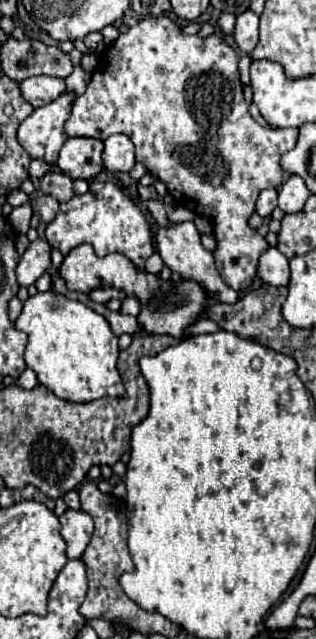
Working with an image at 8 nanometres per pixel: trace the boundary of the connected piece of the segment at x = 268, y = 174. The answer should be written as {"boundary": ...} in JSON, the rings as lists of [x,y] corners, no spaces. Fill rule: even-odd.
{"boundary":[[[149,16],[149,18],[143,18],[141,22],[133,24],[125,34],[119,34],[119,38],[117,38],[113,44],[109,44],[109,46],[105,48],[105,52],[99,56],[99,64],[97,64],[97,68],[95,68],[93,72],[95,72],[95,76],[91,74],[91,80],[89,80],[89,84],[87,84],[85,94],[79,96],[79,98],[73,102],[71,116],[69,116],[69,120],[65,122],[65,132],[67,132],[67,136],[85,136],[85,138],[97,138],[97,140],[107,140],[111,134],[117,134],[117,132],[129,136],[131,142],[135,144],[137,162],[141,162],[141,164],[151,172],[151,176],[159,178],[159,180],[167,186],[167,190],[169,190],[171,198],[175,200],[175,204],[193,210],[195,214],[207,218],[207,220],[213,224],[213,236],[215,236],[215,242],[217,242],[217,246],[215,246],[215,250],[213,250],[213,256],[215,256],[217,272],[221,274],[223,282],[225,282],[229,288],[237,290],[237,292],[247,290],[247,288],[251,286],[253,278],[257,276],[259,256],[269,248],[267,240],[265,240],[255,228],[251,228],[251,226],[247,224],[247,220],[249,220],[249,216],[255,212],[255,200],[257,200],[259,192],[261,192],[263,188],[277,188],[277,186],[283,182],[283,168],[281,168],[279,160],[281,160],[281,156],[283,156],[287,150],[291,150],[291,148],[297,144],[299,128],[283,128],[283,130],[279,128],[279,130],[275,132],[275,130],[267,130],[267,128],[259,126],[259,124],[251,118],[251,114],[249,114],[249,104],[247,104],[245,98],[243,98],[243,84],[241,84],[241,80],[239,80],[239,56],[237,56],[237,52],[235,52],[221,36],[217,36],[217,34],[211,34],[211,36],[205,36],[205,38],[201,38],[201,36],[197,36],[197,34],[195,34],[195,36],[187,36],[185,32],[181,32],[181,28],[179,28],[169,16]]]}

